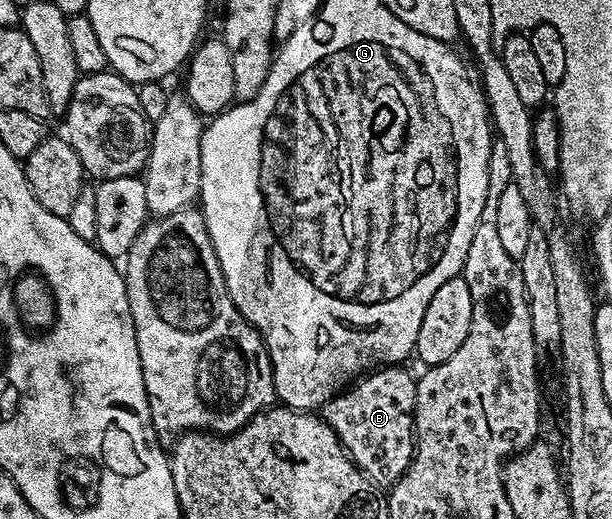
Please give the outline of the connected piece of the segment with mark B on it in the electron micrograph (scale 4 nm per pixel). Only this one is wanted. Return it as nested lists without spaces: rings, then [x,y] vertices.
[[[402,365],[384,366],[360,377],[358,381],[338,393],[321,408],[323,421],[333,428],[337,440],[343,445],[351,463],[379,488],[390,488],[409,468],[415,454],[415,401],[416,375]]]

